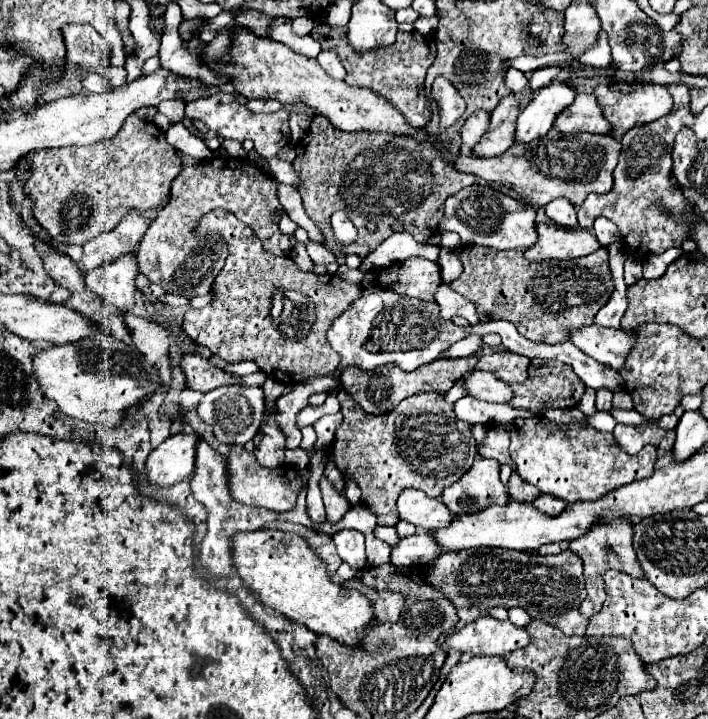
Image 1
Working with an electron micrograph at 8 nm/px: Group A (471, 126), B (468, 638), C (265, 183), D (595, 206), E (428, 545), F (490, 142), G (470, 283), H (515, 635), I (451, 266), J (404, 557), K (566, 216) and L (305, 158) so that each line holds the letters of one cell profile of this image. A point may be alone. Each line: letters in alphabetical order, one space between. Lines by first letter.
A
B H
C
D
E J
F
G
I
K
L

